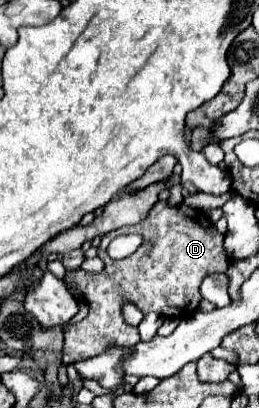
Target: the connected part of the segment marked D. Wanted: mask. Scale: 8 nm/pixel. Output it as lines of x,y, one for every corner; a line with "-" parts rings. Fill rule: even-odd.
159,200
151,212
147,214
147,218
143,218
143,222
139,222
137,226
127,226
119,228
119,230
111,231
101,240
99,246
99,258
105,262
105,270
99,274
91,274
85,270
75,270
65,274
64,282
70,290
73,288
79,290
79,300
83,300
89,306
89,314
87,318
83,318
81,322
67,322
63,324
63,334
65,334
65,348
63,348
63,362
71,364
77,360
85,360
85,358
93,358
103,354
105,350
109,350
111,346
115,348
129,348
135,346
135,342
139,342
139,332
137,328
129,326
123,316
121,316
121,306
125,300
133,302
137,308
141,308
141,312
157,312
163,314
165,318
189,318
199,302
201,302
201,294
199,294
199,284
207,274
213,272
225,272
227,270
227,256
225,256
225,248
223,248
223,234
219,234
215,230
215,226
209,222
209,218
189,206
177,206
177,208
169,208
167,202
-
129,232
137,232
143,236
143,244
127,258
123,260
113,260
107,254
107,246
113,238

